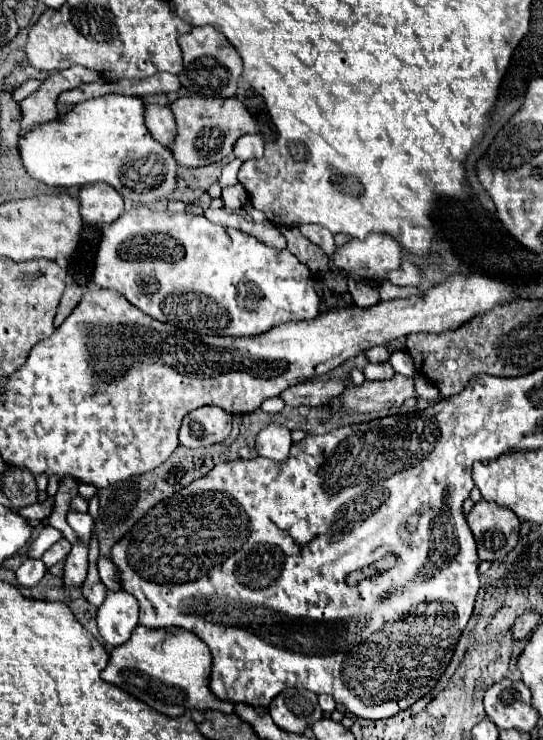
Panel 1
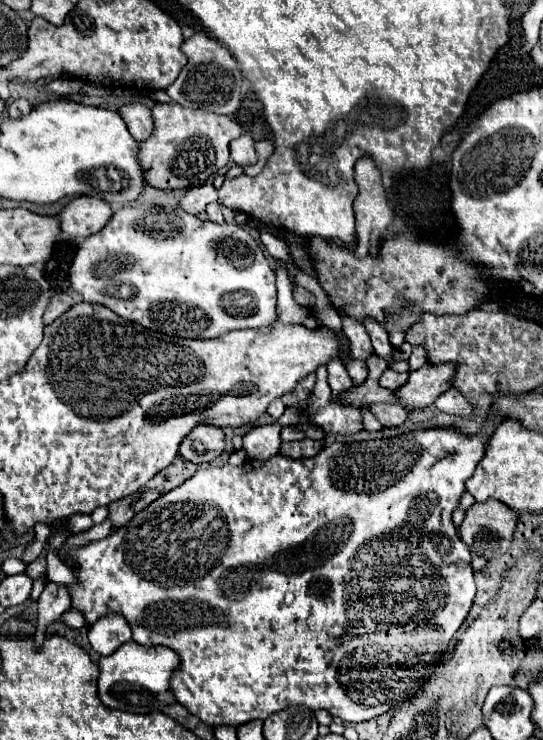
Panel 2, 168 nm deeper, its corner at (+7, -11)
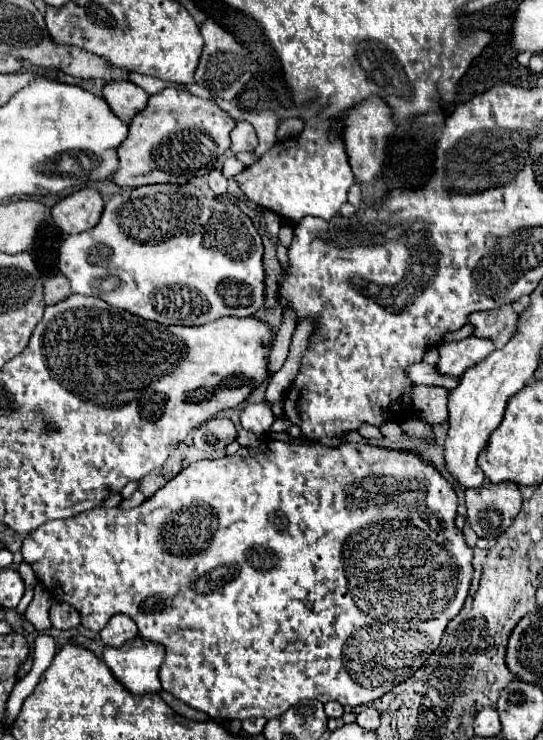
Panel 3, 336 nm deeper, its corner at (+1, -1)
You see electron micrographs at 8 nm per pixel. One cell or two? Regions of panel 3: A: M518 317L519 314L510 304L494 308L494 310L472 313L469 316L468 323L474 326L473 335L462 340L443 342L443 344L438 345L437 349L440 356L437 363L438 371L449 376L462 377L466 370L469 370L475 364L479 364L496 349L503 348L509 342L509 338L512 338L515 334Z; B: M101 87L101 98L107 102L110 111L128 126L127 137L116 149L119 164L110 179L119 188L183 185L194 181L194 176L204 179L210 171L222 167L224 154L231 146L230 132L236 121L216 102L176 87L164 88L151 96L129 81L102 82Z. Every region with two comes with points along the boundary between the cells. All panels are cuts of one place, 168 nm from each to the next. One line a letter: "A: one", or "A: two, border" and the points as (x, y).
A: two, border (472, 335), (487, 337), (497, 348)
B: two, border (149, 96), (145, 105), (133, 116), (128, 124)

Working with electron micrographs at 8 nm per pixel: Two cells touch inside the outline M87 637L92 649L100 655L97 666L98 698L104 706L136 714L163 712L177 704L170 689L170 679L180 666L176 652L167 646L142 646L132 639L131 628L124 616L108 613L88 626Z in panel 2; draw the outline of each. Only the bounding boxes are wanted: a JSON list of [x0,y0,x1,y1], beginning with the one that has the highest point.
[[88,613,132,657],[97,639,180,714]]

